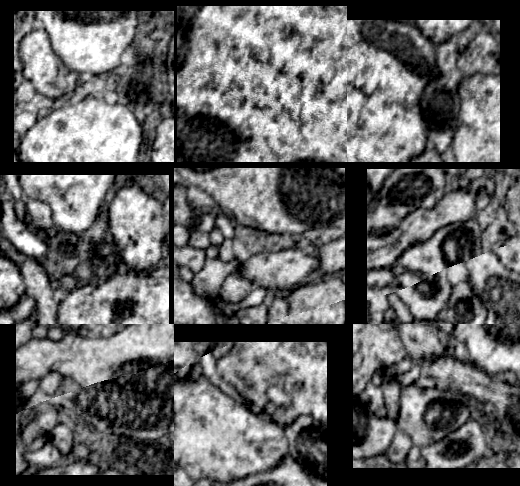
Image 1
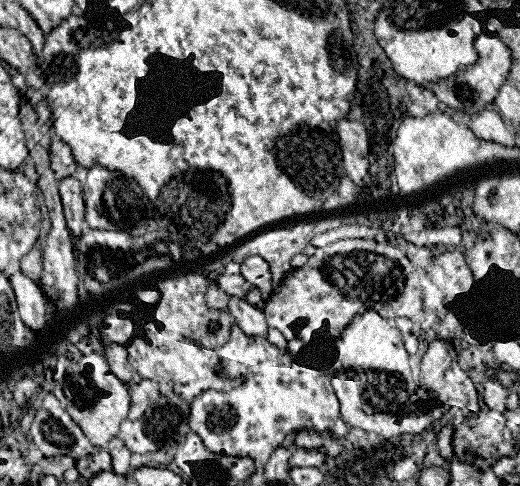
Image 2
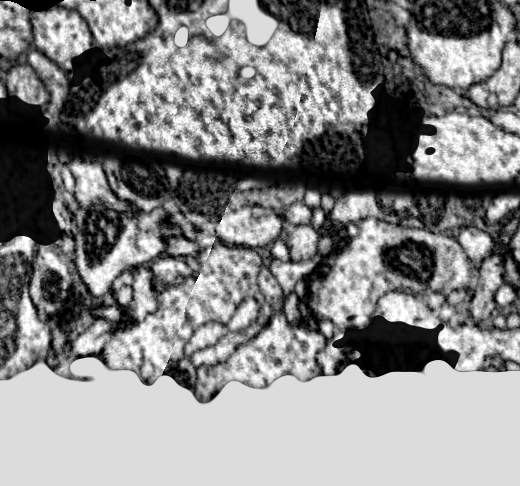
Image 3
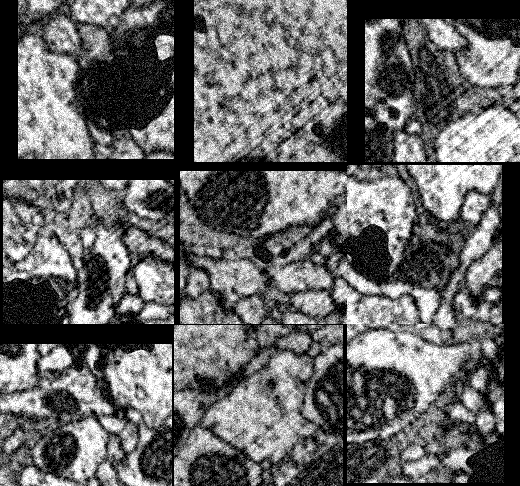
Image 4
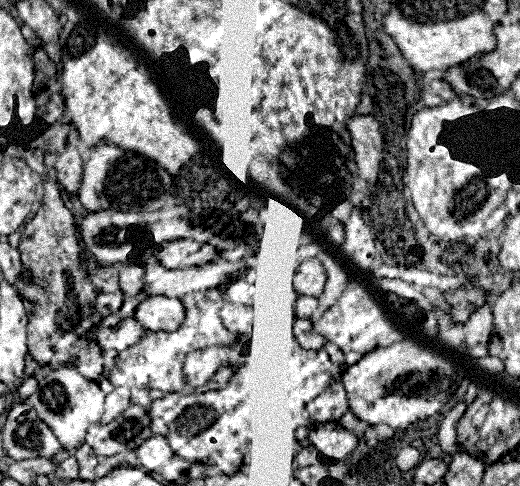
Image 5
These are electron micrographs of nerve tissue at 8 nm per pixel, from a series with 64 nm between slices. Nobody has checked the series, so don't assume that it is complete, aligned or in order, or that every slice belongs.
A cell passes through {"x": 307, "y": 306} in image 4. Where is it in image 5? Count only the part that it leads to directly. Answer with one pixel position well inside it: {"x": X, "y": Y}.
{"x": 310, "y": 277}

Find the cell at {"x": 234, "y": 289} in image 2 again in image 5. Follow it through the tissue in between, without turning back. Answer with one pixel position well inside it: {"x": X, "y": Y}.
{"x": 239, "y": 292}

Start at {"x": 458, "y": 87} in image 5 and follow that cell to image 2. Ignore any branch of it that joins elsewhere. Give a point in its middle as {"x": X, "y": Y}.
{"x": 476, "y": 87}

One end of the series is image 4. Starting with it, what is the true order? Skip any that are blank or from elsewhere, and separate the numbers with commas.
4, 1, 3, 2, 5

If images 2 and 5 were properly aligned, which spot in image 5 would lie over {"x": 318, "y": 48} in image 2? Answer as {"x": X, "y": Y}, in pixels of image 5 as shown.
{"x": 330, "y": 44}

